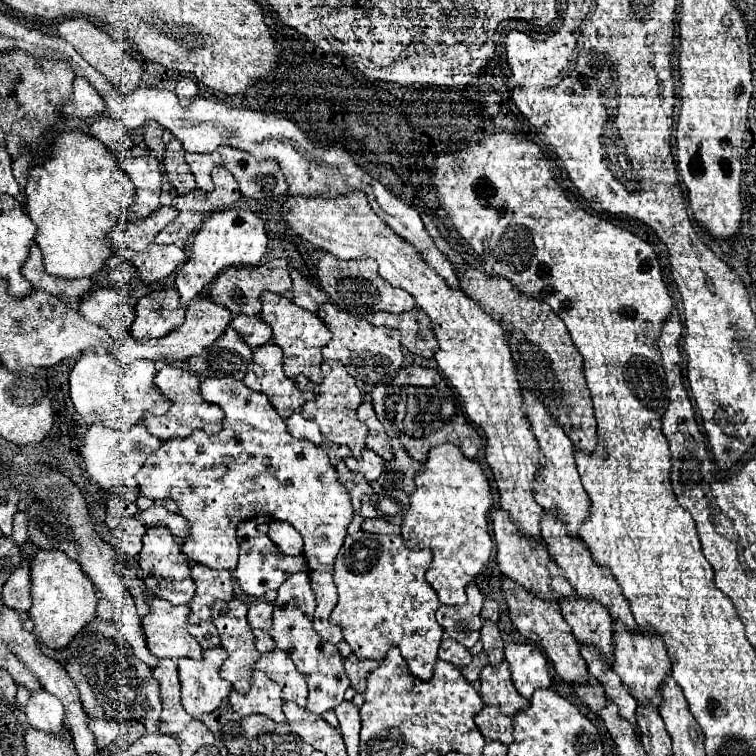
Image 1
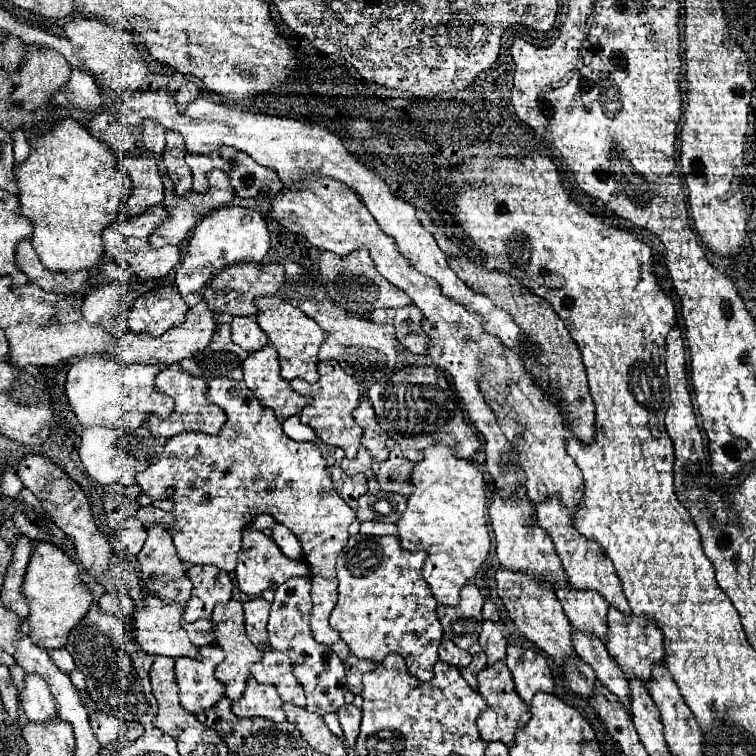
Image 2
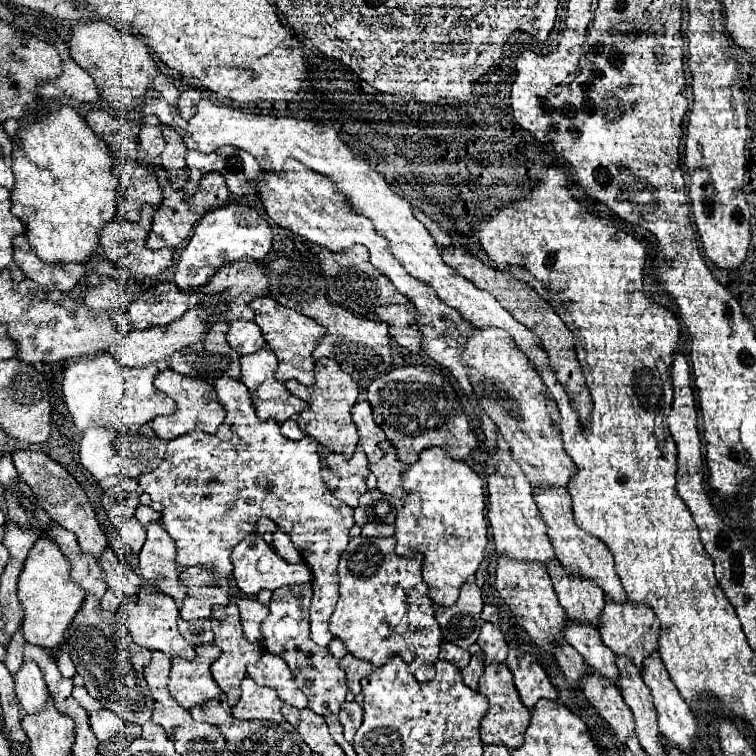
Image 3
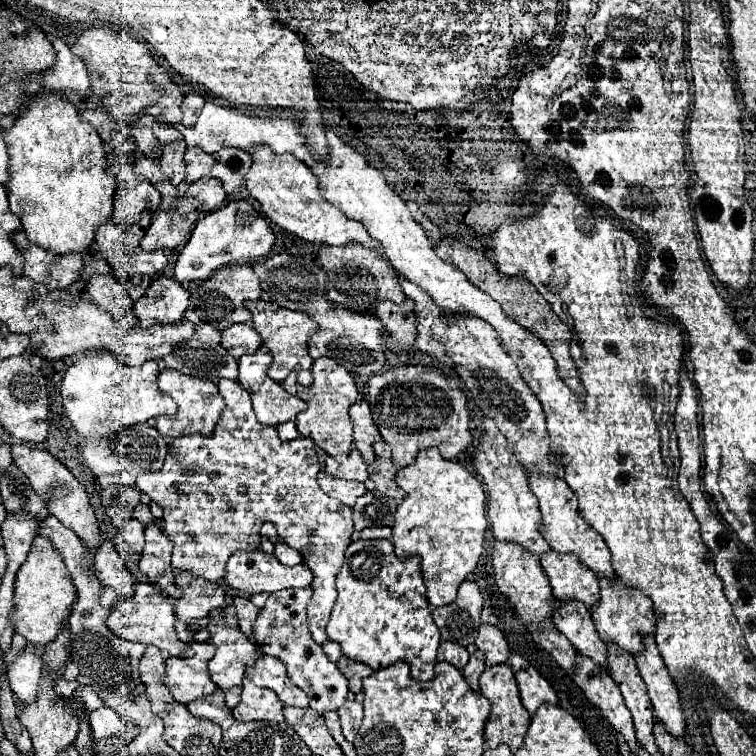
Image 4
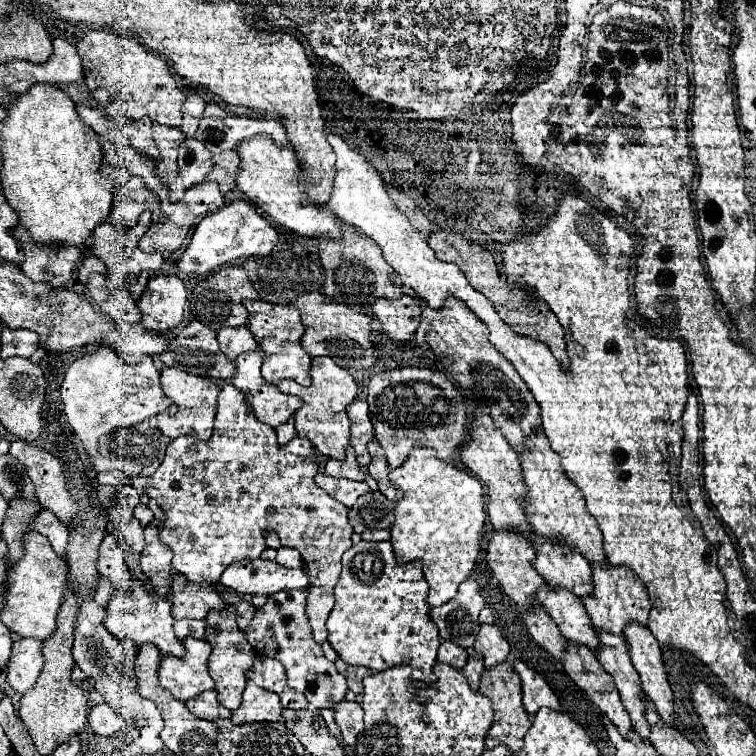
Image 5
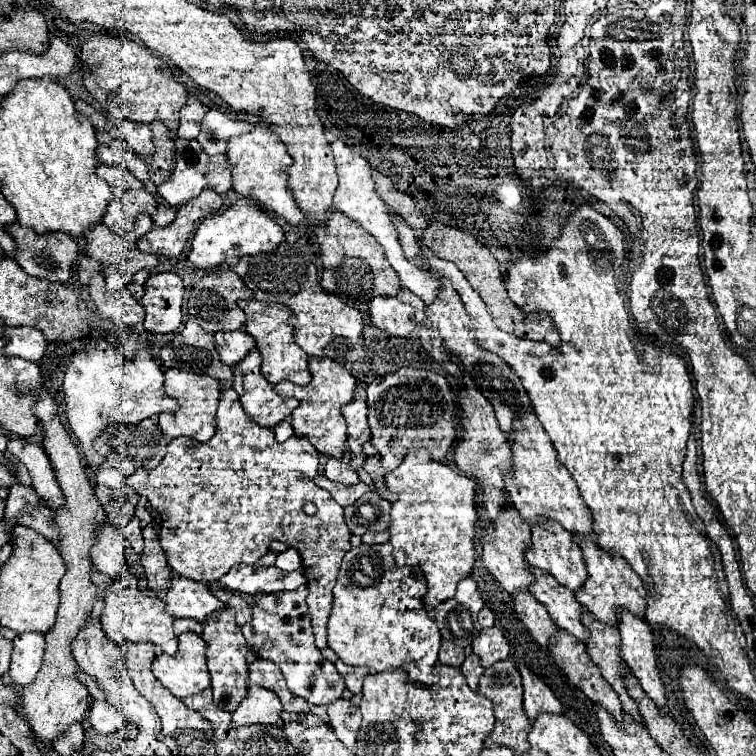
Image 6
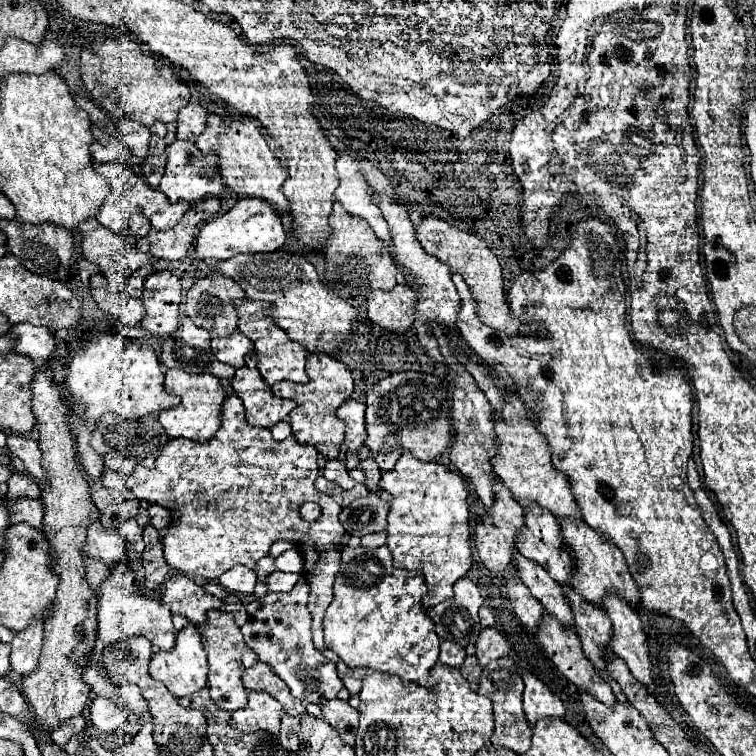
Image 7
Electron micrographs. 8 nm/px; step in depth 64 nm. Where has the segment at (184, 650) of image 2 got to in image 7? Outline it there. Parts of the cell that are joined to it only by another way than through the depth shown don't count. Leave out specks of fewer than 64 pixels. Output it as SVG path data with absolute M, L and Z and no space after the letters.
M121 561L114 564L106 582L98 586L98 630L96 630L98 638L104 644L114 644L128 636L144 636L156 648L172 650L176 642L176 634L174 634L170 610L160 600L142 596L134 581L135 574L128 568L128 562Z

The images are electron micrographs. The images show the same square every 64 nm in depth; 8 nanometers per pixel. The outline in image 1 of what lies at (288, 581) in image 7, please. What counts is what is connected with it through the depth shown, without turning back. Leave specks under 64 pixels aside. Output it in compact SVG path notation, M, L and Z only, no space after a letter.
M248 520L238 526L238 542L240 542L240 560L234 570L234 578L238 580L242 592L248 596L264 596L268 590L278 590L284 580L296 572L306 572L304 556L286 556L282 554L276 544L256 530L256 522Z

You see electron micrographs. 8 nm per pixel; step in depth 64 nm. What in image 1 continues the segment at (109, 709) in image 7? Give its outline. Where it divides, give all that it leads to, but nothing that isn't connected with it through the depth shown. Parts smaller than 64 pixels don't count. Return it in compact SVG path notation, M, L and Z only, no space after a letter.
M90 718L88 722L98 748L108 746L110 742L114 742L120 736L120 722L116 720L106 720L106 718Z

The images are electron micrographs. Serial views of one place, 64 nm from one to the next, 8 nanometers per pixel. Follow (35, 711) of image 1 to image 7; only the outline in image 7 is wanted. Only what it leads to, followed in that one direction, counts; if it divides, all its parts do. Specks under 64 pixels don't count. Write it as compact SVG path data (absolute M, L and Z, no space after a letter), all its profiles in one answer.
M32 620L30 628L24 628L22 632L14 634L14 640L10 642L12 644L10 664L18 676L26 676L38 666L42 638L44 638L42 628L44 628L42 620Z

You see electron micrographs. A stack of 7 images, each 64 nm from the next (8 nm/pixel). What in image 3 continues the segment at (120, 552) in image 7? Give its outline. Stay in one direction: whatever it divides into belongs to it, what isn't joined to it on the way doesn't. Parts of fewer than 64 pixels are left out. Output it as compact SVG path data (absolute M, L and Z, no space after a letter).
M106 546L106 552L102 552L102 556L98 558L98 564L104 572L108 588L112 588L114 592L122 592L126 598L132 598L138 588L144 586L144 580L138 578L127 563L120 562L112 546Z

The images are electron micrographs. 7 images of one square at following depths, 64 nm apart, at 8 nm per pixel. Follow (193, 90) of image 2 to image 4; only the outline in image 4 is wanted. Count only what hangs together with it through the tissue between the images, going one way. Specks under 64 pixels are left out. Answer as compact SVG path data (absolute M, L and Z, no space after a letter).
M188 94L182 102L182 112L184 112L184 118L182 118L182 124L186 128L192 128L200 116L200 110L202 110L202 104L206 100L200 96L200 94Z

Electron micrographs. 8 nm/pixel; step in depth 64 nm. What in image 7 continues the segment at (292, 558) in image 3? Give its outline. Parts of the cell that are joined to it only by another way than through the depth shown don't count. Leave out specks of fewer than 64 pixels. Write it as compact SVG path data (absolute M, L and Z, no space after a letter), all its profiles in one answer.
M292 548L292 550L286 550L284 554L280 554L276 558L276 568L280 572L292 572L292 574L302 574L304 572L304 558L302 554Z

